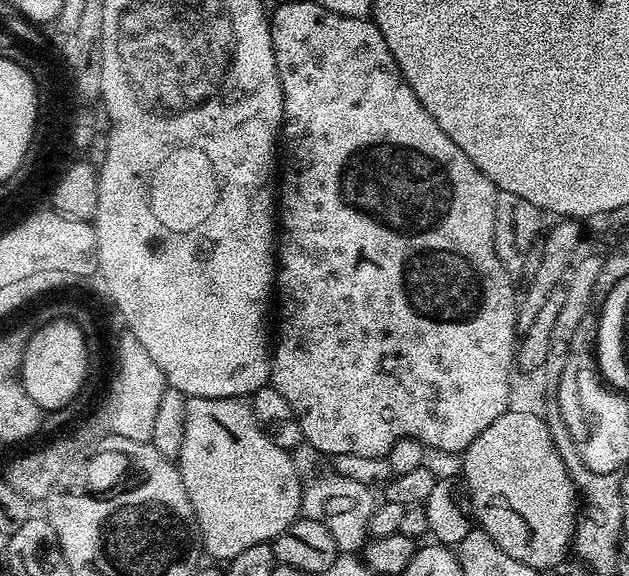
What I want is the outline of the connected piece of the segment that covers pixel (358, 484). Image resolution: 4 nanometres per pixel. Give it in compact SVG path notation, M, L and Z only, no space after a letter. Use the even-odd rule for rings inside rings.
M300 443L297 449L291 450L291 455L304 487L304 498L300 504L303 516L322 523L322 527L334 535L334 543L341 554L359 554L370 540L371 517L378 506L378 498L364 485L383 486L389 480L386 475L386 459L376 457L374 463L374 457L366 455L335 455L331 461L336 474L316 473L316 464L322 461L322 457L312 445ZM352 465L376 465L376 473L360 473L358 469L352 469Z

